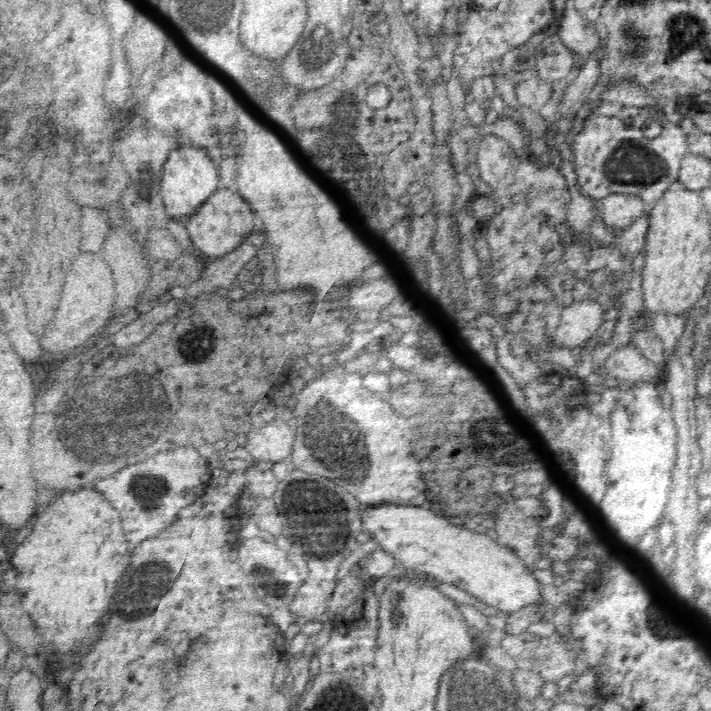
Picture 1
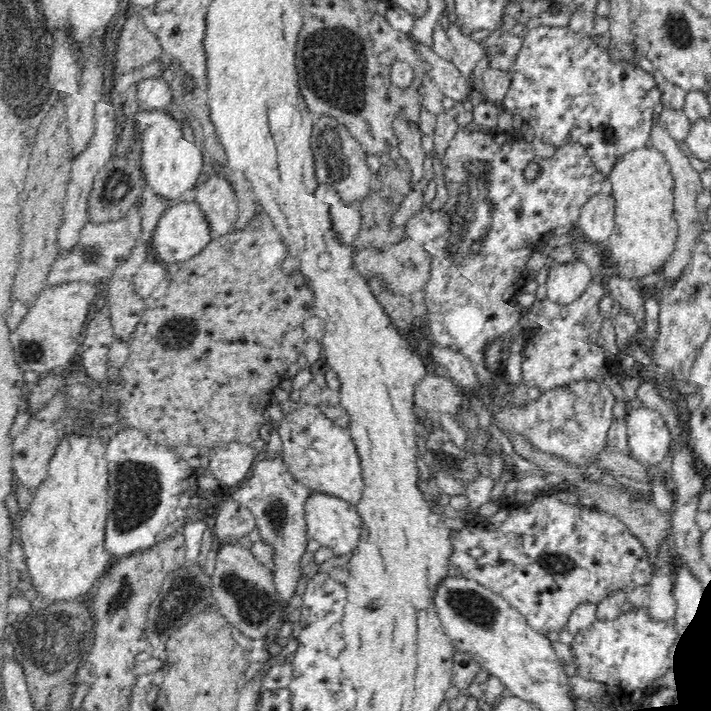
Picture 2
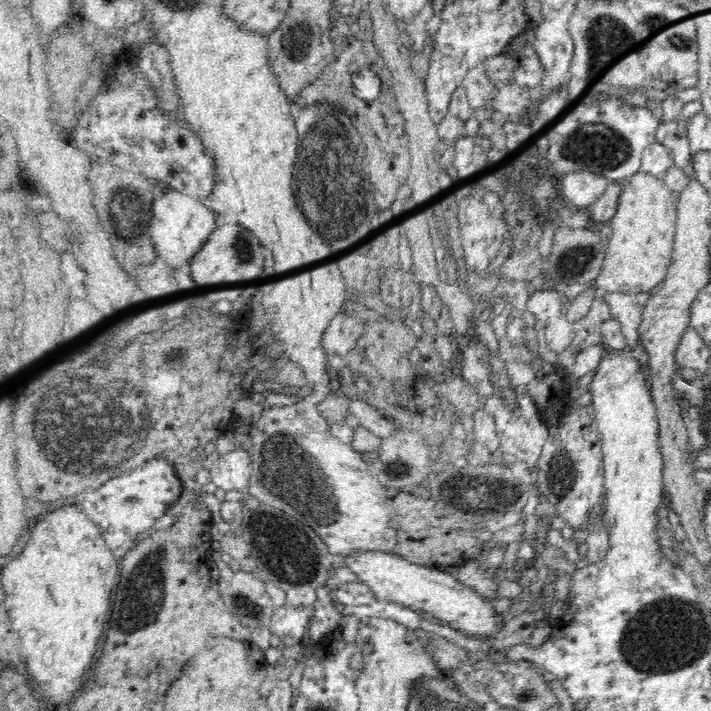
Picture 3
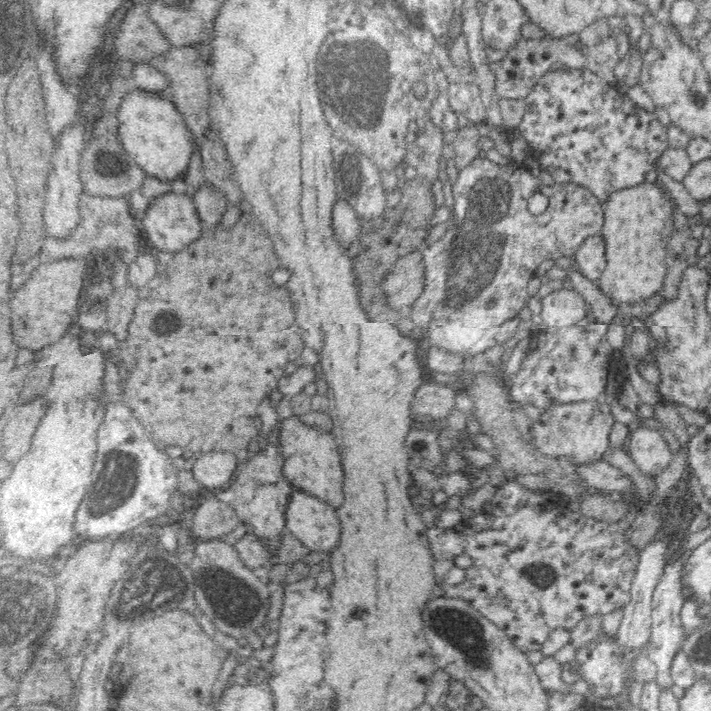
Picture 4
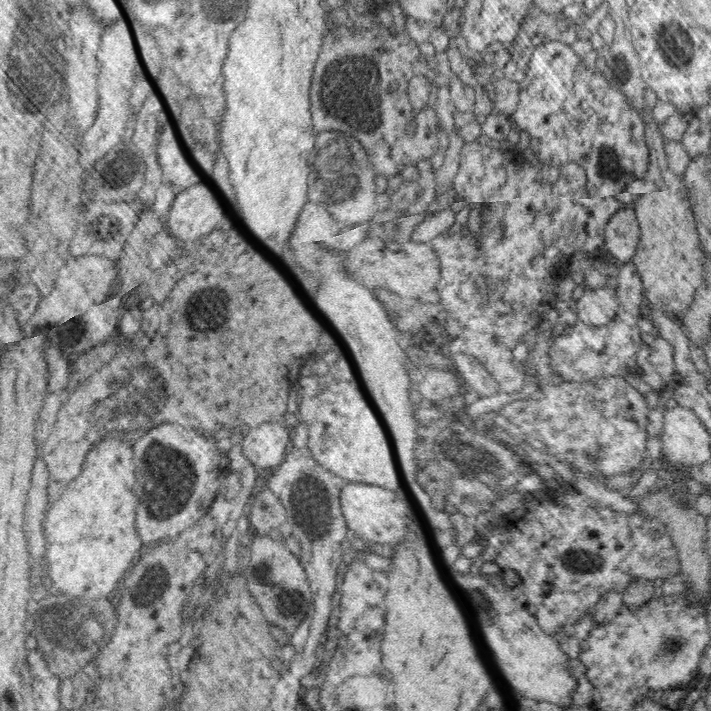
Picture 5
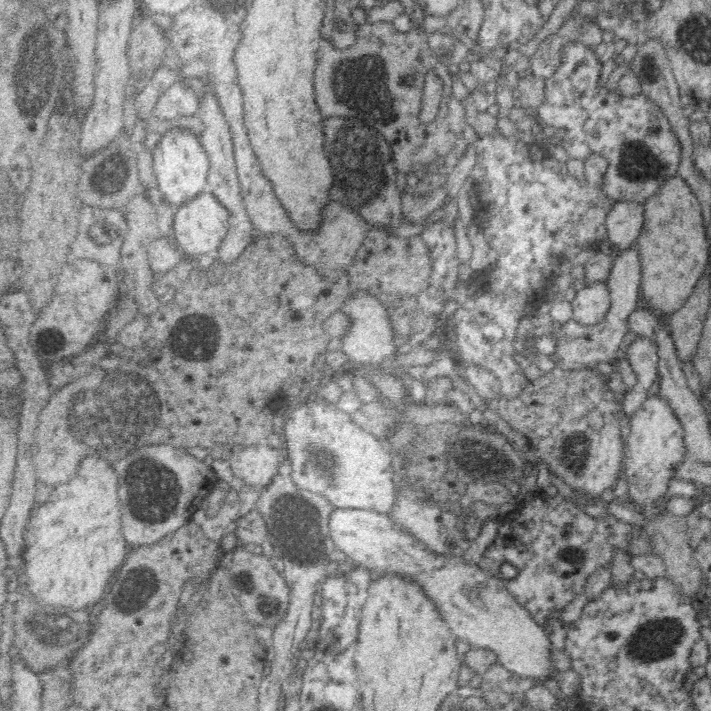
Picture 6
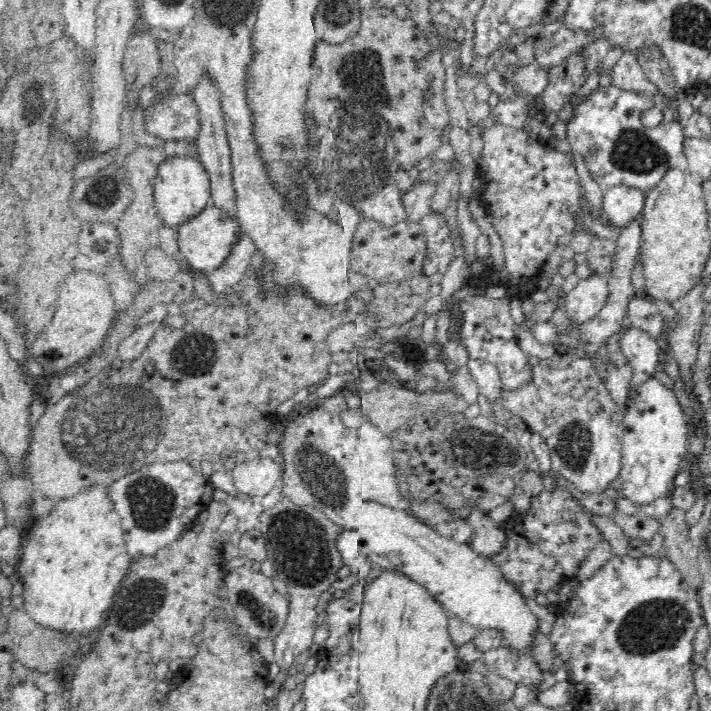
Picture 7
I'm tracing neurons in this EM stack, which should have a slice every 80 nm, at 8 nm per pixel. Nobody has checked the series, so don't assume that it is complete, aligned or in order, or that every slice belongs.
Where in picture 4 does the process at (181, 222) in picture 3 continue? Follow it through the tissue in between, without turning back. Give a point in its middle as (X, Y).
(155, 137)

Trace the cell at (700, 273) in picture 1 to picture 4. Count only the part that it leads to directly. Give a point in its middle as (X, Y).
(636, 219)

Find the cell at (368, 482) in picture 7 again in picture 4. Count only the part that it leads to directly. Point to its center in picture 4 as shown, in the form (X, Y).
(311, 463)

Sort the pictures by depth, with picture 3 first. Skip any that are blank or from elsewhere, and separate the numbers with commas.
3, 1, 7, 6, 5, 2, 4

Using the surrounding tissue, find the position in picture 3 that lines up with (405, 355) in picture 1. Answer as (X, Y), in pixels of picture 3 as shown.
(368, 409)

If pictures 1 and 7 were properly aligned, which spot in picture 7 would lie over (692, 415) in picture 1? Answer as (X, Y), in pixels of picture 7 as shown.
(697, 400)

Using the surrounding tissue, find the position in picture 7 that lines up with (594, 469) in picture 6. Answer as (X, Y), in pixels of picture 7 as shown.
(593, 455)

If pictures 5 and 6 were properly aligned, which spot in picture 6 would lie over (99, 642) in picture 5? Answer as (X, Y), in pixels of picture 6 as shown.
(79, 645)

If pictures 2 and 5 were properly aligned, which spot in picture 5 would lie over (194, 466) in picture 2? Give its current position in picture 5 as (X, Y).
(226, 452)

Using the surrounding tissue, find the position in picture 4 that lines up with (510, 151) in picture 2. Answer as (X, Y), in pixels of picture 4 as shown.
(520, 181)

